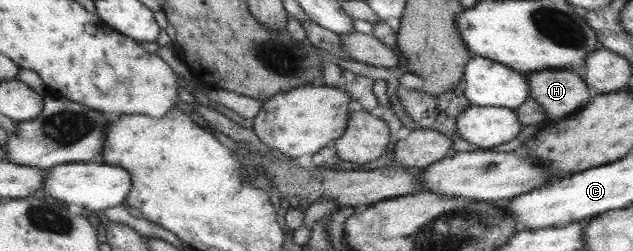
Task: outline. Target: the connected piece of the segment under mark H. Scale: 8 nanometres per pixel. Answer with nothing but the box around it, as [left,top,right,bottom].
[522,70,591,121]

